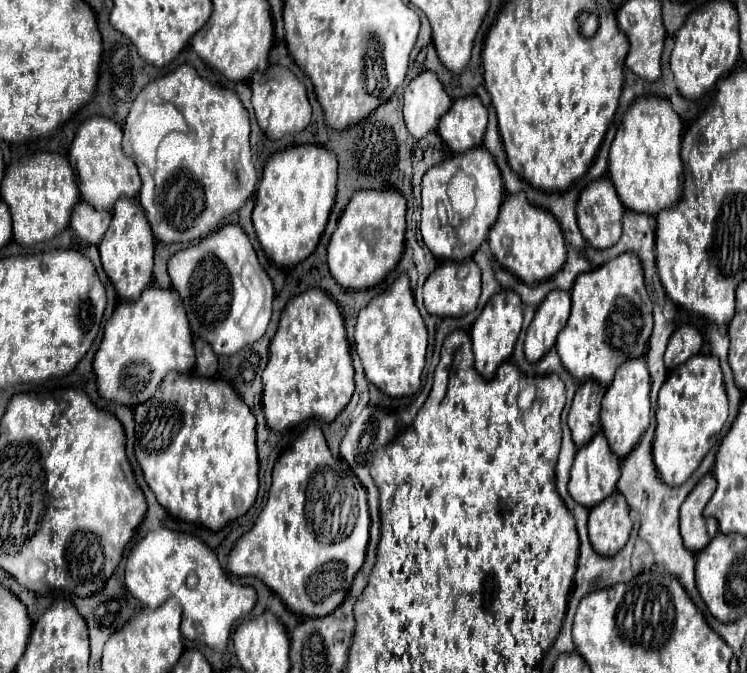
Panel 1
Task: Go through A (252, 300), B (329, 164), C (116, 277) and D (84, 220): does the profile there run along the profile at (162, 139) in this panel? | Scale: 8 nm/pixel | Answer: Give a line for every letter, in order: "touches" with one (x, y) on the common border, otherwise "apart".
A: touches (206, 236)
B: touches (255, 188)
C: touches (148, 222)
D: apart

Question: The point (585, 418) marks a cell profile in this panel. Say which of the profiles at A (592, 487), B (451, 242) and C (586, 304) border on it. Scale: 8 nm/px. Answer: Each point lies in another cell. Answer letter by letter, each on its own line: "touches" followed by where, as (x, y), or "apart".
A: touches (589, 441)
B: apart
C: touches (594, 381)

